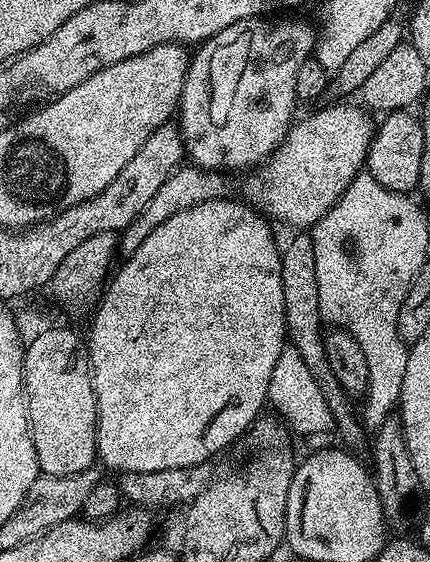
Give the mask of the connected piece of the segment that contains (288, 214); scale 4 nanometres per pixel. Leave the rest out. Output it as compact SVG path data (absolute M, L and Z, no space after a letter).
M358 104L326 106L307 118L299 117L265 165L245 175L245 197L254 204L262 198L265 213L271 219L279 218L290 226L298 226L294 228L317 226L338 203L354 177L363 173L376 129L369 117L371 115Z

